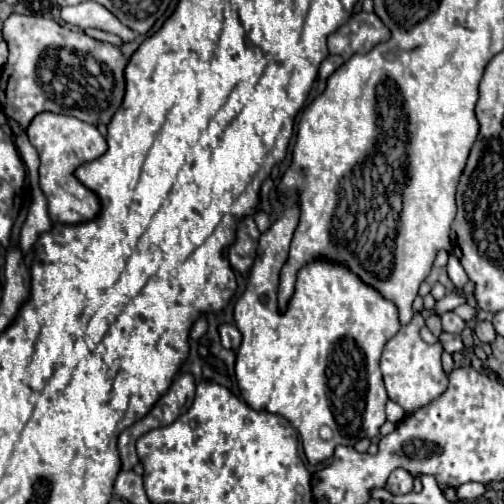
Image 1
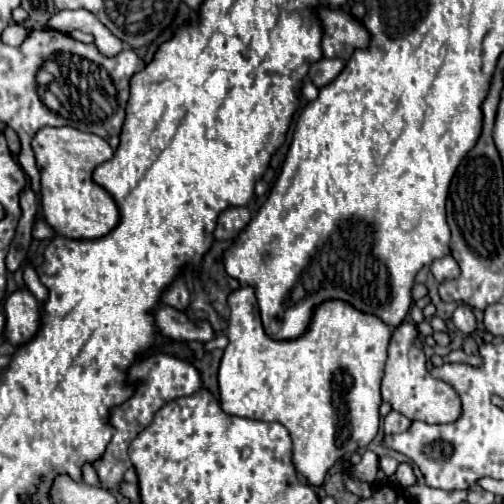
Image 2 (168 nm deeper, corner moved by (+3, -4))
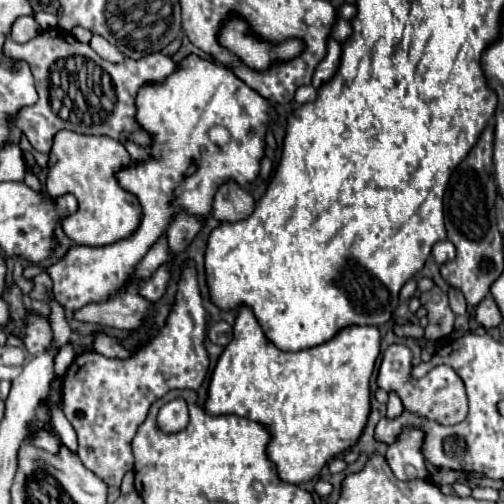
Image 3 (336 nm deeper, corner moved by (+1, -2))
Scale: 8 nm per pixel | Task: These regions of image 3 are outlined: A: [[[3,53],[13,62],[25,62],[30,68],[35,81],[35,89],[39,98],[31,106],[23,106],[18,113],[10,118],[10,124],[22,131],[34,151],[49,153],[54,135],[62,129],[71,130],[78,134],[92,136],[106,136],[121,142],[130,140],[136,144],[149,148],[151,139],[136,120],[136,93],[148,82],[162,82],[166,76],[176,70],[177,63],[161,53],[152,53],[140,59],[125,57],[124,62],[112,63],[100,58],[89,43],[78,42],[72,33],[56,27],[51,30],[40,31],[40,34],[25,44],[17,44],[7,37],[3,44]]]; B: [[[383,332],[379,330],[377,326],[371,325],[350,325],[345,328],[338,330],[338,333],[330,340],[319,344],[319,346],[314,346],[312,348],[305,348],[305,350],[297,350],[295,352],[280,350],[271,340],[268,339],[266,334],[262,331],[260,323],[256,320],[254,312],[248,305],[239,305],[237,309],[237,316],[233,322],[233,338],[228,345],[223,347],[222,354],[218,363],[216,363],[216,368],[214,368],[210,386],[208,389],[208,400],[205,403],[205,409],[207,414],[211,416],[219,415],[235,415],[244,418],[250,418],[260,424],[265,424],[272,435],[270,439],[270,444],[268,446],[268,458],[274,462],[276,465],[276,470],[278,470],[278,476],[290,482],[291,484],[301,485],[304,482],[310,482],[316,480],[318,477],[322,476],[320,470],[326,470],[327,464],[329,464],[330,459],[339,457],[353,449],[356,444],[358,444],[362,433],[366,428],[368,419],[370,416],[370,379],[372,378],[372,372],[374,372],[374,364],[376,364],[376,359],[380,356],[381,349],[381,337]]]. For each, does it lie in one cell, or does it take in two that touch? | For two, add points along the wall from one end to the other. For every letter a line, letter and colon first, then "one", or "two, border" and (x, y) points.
A: one
B: one

